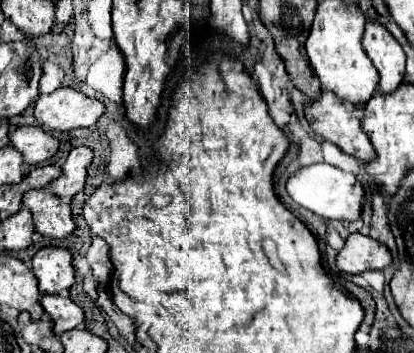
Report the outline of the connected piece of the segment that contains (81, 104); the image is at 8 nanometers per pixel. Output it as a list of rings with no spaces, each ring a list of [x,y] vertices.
[[[59,87],[35,101],[33,115],[39,125],[55,131],[71,131],[79,127],[93,127],[103,111],[105,105],[101,101],[87,97],[77,89]]]

